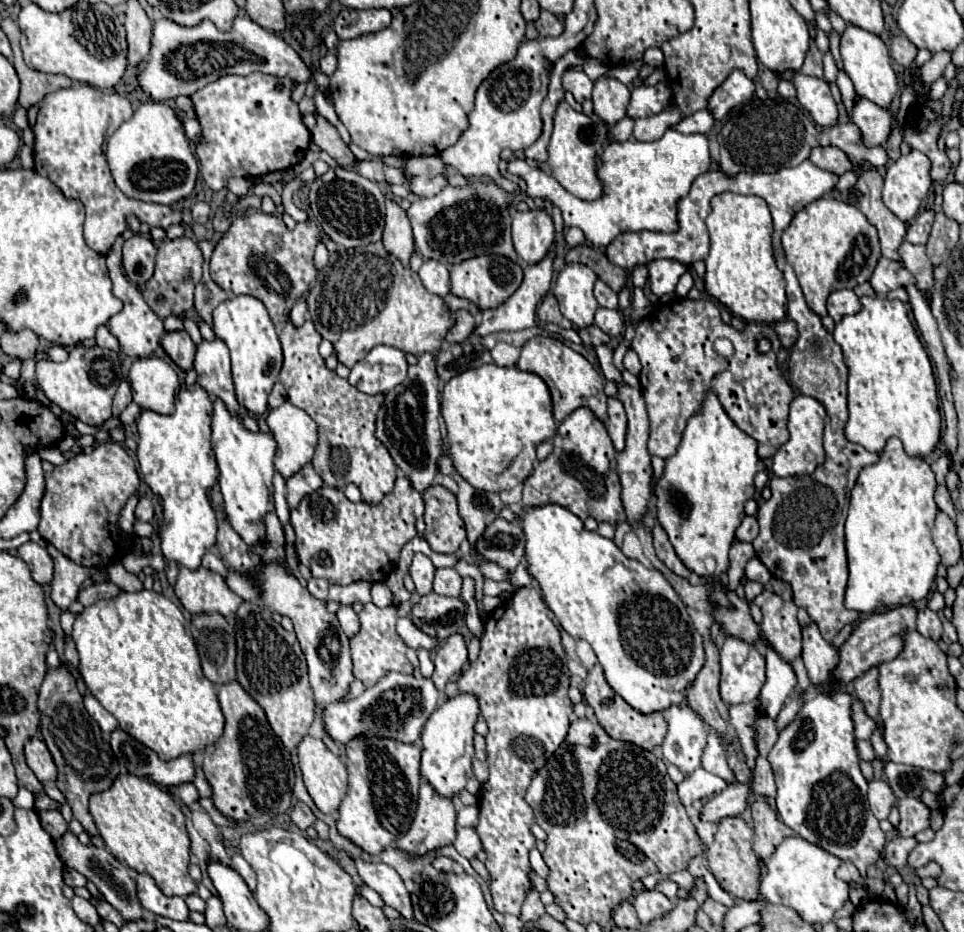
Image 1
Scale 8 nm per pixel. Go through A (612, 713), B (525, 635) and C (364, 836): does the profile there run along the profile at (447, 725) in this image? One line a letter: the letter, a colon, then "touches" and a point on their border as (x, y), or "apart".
A: apart
B: touches (477, 698)
C: touches (420, 759)

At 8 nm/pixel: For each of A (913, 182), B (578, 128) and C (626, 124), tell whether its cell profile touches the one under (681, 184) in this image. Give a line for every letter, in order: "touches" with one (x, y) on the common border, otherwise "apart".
A: apart
B: touches (597, 176)
C: touches (621, 141)

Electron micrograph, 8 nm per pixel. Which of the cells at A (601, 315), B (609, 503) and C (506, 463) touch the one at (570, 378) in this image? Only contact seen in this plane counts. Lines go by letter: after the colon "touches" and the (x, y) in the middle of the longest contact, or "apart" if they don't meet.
A: apart
B: touches (588, 409)
C: touches (546, 385)

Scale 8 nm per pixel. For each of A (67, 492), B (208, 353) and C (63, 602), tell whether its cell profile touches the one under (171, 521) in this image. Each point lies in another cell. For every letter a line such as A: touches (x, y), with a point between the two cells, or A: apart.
A: touches (138, 468)
B: touches (205, 390)
C: apart

